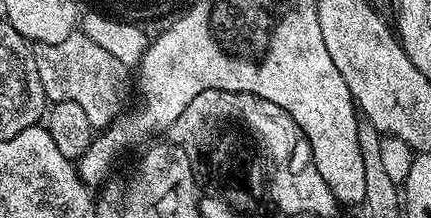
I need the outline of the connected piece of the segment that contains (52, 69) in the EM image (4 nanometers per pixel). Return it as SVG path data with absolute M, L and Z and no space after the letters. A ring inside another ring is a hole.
M74 32L71 36L67 36L67 40L59 40L59 44L51 44L50 46L38 45L35 50L38 70L39 70L39 78L42 80L43 84L43 92L45 93L48 101L50 103L55 102L74 102L75 104L79 104L79 108L83 108L83 112L87 112L87 120L91 120L91 124L93 125L94 131L101 132L106 128L114 125L118 121L117 113L120 112L121 109L124 108L125 105L129 102L129 97L134 97L135 94L135 82L131 77L130 67L124 66L123 63L120 63L119 60L113 58L110 52L104 50L99 46L99 44L95 44L95 42L87 37L87 35L82 32Z

